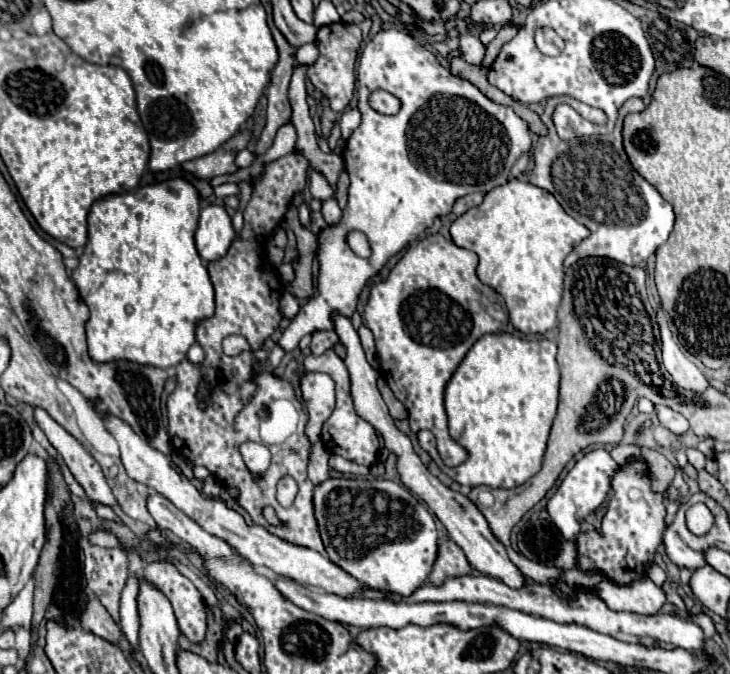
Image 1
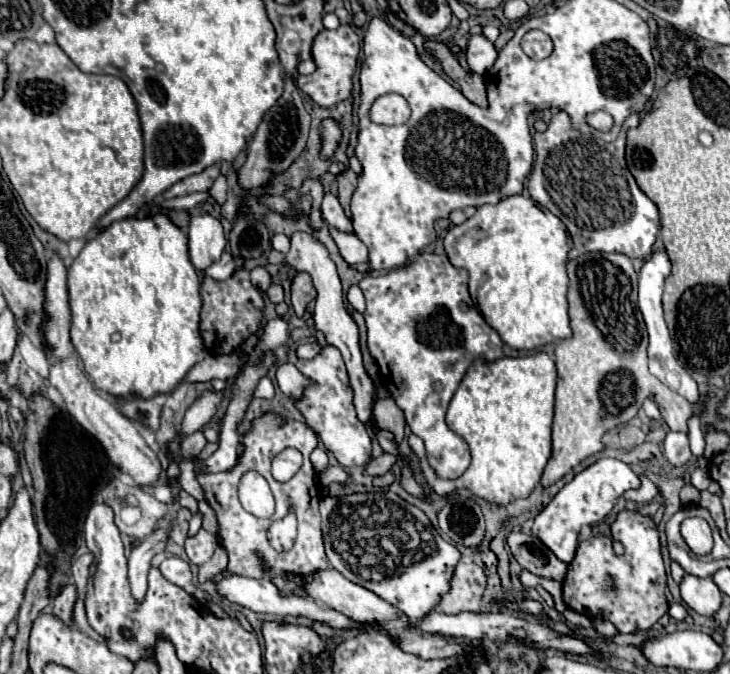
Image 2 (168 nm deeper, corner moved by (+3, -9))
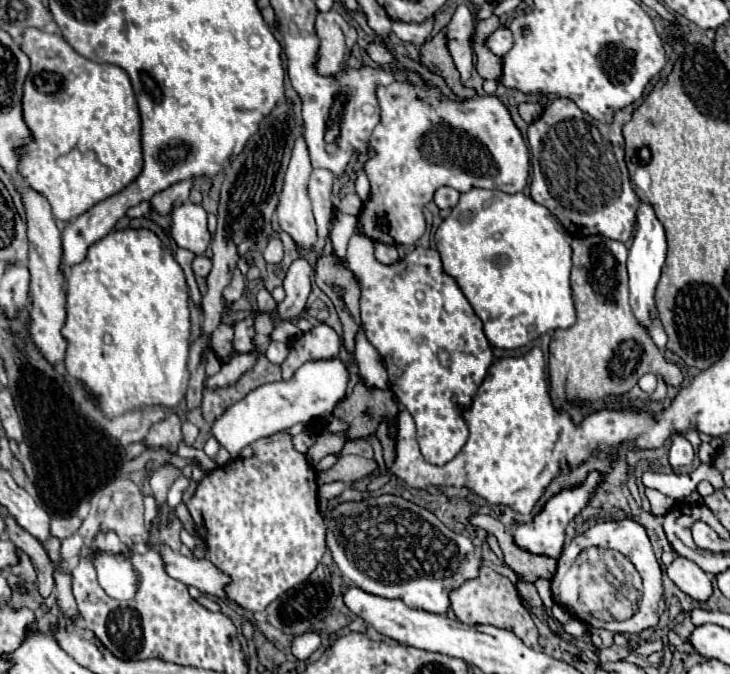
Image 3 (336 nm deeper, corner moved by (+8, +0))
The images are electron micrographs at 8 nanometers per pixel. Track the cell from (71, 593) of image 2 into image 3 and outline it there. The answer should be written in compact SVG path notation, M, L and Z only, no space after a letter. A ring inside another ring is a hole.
M4 514L4 522L6 522L6 532L8 532L8 538L22 550L30 556L32 564L34 564L34 570L38 574L38 590L42 594L42 598L46 598L52 590L54 590L54 578L52 578L52 572L54 572L54 564L50 562L44 546L32 538L26 530L22 530L16 520L10 516L10 514Z

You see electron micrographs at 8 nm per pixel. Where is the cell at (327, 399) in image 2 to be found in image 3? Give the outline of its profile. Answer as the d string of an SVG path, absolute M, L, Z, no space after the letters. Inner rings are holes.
M322 322L322 324L316 324L310 332L296 336L296 340L290 340L288 348L290 352L282 364L284 380L288 380L296 372L296 368L300 368L304 362L338 356L340 338L328 324Z

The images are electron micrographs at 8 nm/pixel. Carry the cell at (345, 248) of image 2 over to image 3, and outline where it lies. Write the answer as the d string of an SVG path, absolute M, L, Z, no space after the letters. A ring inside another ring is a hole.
M350 238L348 266L360 280L362 324L368 340L384 360L390 390L416 422L422 456L430 464L442 466L468 440L462 412L470 408L494 358L482 322L456 282L442 270L440 254L434 248L416 248L400 262L386 266L374 258L370 240L352 244ZM440 350L450 354L446 368L438 360Z

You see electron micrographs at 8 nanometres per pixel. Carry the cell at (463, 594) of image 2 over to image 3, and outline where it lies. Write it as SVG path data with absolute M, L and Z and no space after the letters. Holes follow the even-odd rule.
M482 566L480 576L476 580L466 580L460 588L456 588L450 594L450 602L452 602L452 610L458 616L458 620L462 620L464 624L490 624L496 628L504 628L514 632L518 638L522 638L522 642L530 648L538 648L538 628L530 616L530 612L526 610L526 606L522 604L516 586L504 578L502 574L498 574L496 570L492 570L490 566Z

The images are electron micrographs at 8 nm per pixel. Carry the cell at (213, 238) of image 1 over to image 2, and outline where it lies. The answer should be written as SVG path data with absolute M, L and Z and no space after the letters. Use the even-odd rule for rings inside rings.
M195 215L189 223L189 257L195 269L205 271L221 259L227 239L219 219L211 215Z

